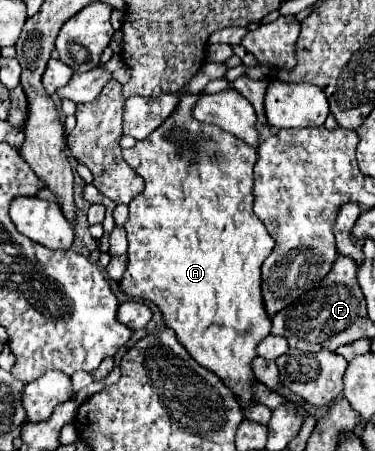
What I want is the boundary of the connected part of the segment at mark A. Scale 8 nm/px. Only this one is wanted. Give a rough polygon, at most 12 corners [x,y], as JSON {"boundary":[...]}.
{"boundary":[[180,94],[124,150],[120,290],[242,406],[270,334],[252,146]]}

